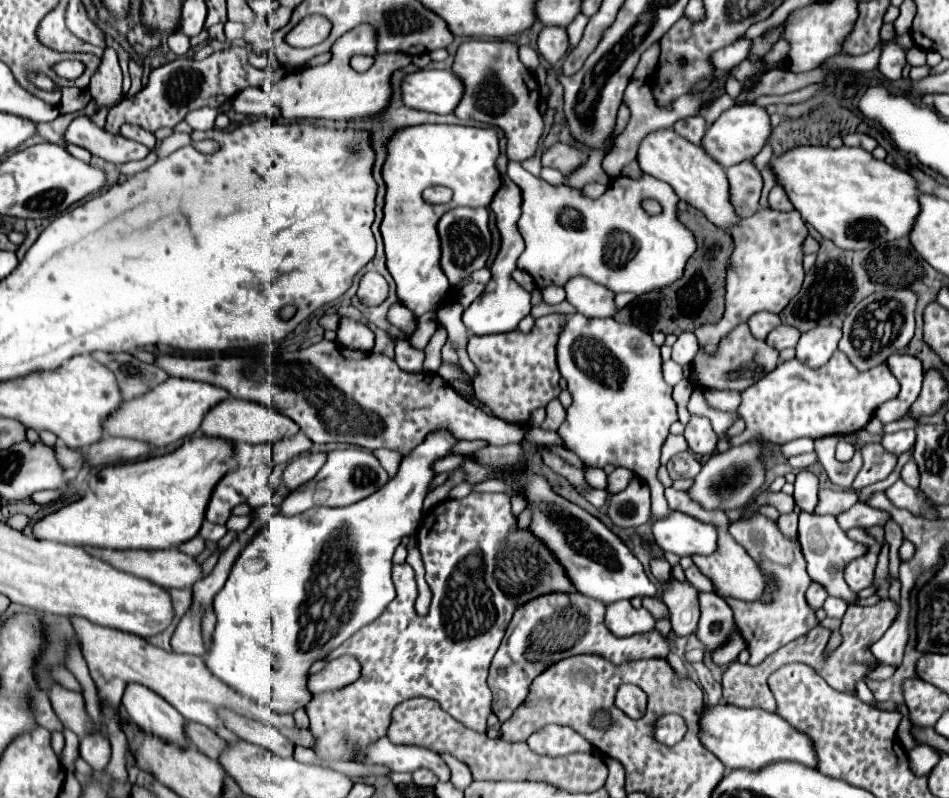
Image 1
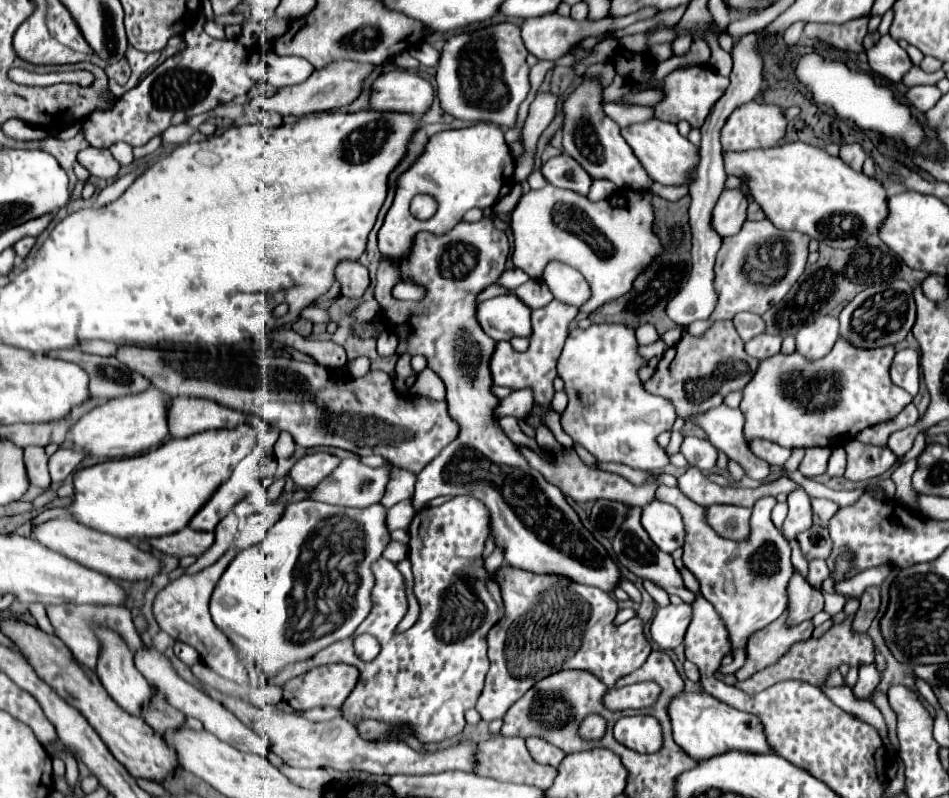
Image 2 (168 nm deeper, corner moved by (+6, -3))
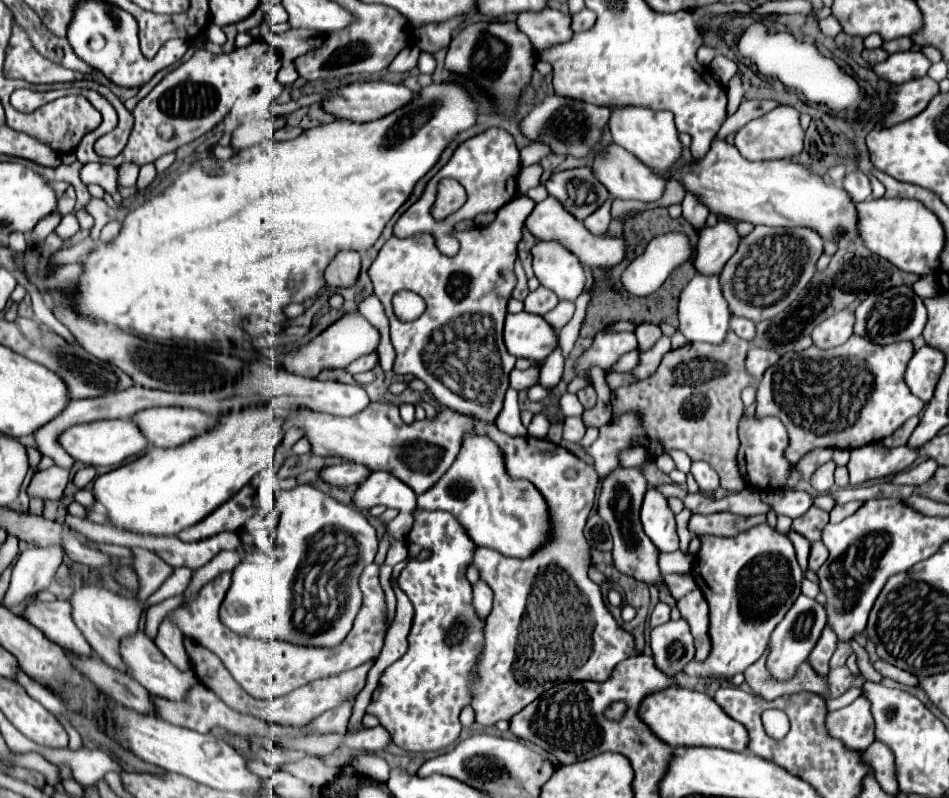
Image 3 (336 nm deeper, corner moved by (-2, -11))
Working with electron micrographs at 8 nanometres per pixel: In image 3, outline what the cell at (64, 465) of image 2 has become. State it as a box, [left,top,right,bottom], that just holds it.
[28,467,68,499]

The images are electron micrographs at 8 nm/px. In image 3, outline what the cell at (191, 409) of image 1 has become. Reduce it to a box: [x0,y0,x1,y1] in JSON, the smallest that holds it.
[60,419,150,467]

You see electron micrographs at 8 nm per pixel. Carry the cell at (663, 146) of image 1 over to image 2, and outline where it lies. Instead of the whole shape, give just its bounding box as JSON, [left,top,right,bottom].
[620,119,698,185]

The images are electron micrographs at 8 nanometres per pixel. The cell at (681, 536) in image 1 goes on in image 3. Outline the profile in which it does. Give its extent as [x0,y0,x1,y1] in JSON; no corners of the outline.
[642,487,680,553]

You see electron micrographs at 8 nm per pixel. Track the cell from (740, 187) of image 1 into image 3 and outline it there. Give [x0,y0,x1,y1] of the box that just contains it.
[694,217,740,273]

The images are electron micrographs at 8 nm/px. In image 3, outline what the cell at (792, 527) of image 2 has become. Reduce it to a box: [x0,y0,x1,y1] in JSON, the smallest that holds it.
[790,531,812,575]

